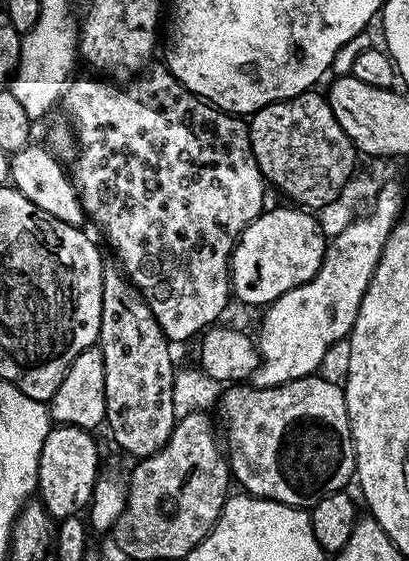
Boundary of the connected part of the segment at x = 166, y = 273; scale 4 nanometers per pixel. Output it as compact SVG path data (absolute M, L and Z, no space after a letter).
M165 66L148 67L138 73L134 78L128 79L124 88L118 88L115 83L107 78L95 78L90 80L83 76L72 79L64 88L61 97L61 108L68 112L69 123L73 129L74 139L83 149L78 149L74 157L75 172L73 168L73 183L79 194L79 201L83 204L84 213L88 217L95 219L95 224L107 235L107 240L111 243L111 248L115 251L114 259L120 268L127 273L131 279L131 285L136 292L143 297L144 302L149 306L153 318L161 326L161 330L166 334L168 341L187 340L190 336L198 337L204 330L212 327L215 320L227 308L227 299L232 299L231 291L231 251L234 250L239 236L248 226L259 217L259 213L264 211L263 188L265 181L263 171L257 166L255 155L251 149L251 129L246 119L238 115L224 112L221 108L216 108L214 104L209 104L194 96L188 88L170 73Z

